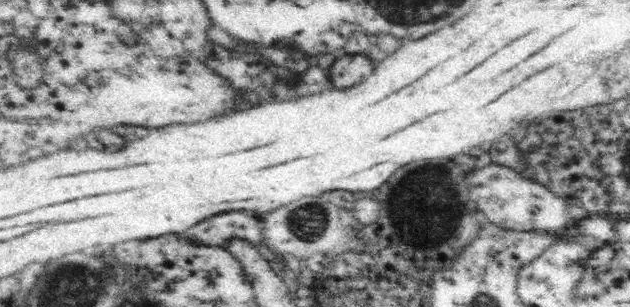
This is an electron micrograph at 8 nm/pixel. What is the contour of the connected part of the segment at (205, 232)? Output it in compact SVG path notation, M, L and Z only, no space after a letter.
M232 210L232 212L210 216L183 230L179 236L192 244L206 246L221 245L232 238L240 237L263 249L264 237L259 215L246 214L246 212L248 211Z

